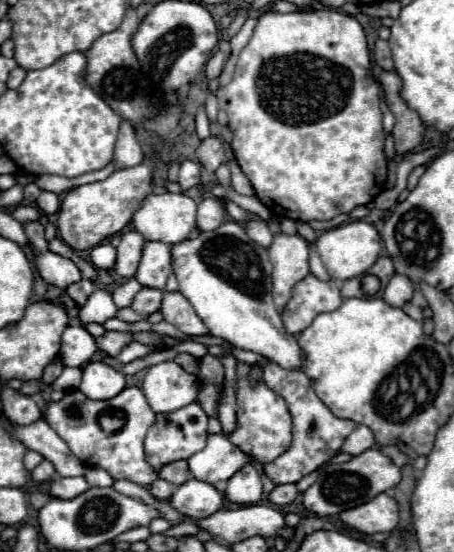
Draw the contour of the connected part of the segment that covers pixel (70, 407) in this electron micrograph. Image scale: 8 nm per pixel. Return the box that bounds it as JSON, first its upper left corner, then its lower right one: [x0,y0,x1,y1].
[44,387,158,487]

